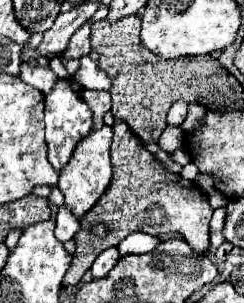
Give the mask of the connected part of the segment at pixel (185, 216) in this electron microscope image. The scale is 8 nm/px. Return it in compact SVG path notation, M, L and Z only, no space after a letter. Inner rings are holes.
M116 120L114 138L110 146L112 158L112 180L108 190L102 194L98 204L80 220L80 230L74 234L76 254L72 256L72 264L64 276L64 286L76 286L84 272L90 270L96 256L112 246L118 246L132 232L146 232L152 236L178 232L184 240L194 248L194 252L204 254L210 246L208 242L208 224L212 218L212 206L208 204L208 196L196 186L196 182L184 180L180 174L164 168L158 158L142 148L140 138L136 138L124 120ZM104 224L106 236L92 234L92 226Z

